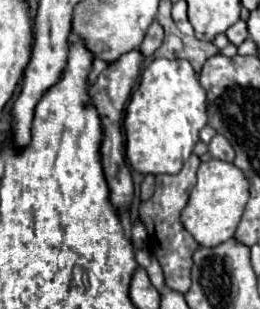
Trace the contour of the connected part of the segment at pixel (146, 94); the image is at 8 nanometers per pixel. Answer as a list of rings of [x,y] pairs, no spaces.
[[[155,59],[141,75],[141,83],[133,93],[127,113],[125,113],[125,135],[127,135],[127,159],[131,167],[143,175],[153,173],[179,173],[183,163],[193,153],[195,143],[199,141],[199,131],[207,125],[205,113],[205,91],[187,59]]]

